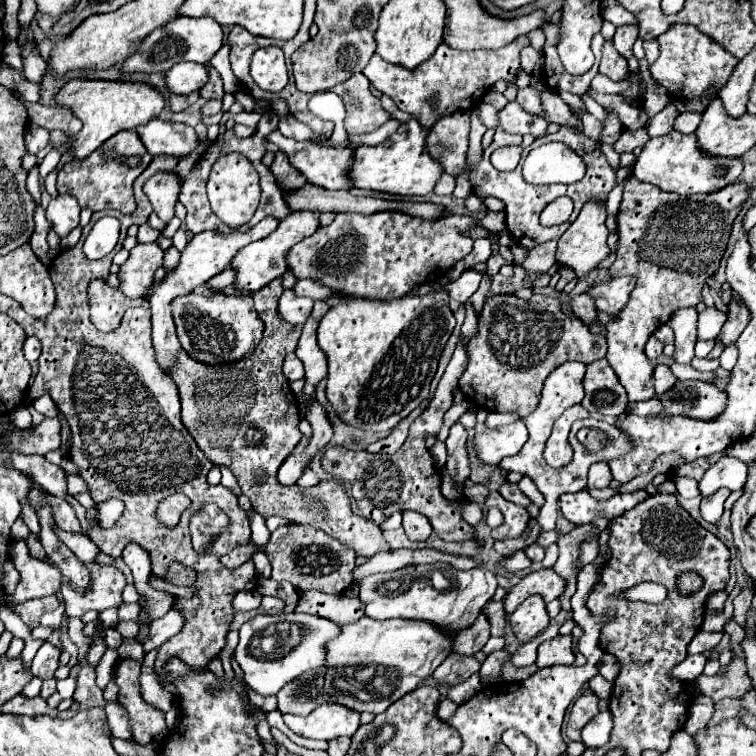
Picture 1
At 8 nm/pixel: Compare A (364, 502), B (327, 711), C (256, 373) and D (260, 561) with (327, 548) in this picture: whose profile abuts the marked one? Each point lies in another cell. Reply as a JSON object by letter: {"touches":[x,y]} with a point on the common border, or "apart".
{"A":"apart","B":"apart","C":{"touches":[328,535]},"D":{"touches":[268,561]}}

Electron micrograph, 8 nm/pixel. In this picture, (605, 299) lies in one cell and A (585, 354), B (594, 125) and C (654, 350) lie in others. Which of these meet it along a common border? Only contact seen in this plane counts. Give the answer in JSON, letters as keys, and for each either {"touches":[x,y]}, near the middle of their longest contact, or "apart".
{"A":"apart","B":"apart","C":"apart"}

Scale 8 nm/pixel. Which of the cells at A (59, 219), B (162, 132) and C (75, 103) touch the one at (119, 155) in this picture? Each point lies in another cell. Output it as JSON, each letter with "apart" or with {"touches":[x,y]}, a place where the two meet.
{"A":{"touches":[73,198]},"B":{"touches":[143,144]},"C":{"touches":[104,142]}}

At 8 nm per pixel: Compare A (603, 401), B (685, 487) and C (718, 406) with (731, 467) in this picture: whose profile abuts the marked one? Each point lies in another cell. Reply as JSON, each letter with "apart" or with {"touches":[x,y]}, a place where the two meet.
{"A":"apart","B":{"touches":[697,488]},"C":"apart"}

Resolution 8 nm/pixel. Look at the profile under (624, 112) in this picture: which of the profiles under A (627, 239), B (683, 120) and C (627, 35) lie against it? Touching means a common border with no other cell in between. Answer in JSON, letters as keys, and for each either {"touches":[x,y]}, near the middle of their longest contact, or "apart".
{"A":"apart","B":"apart","C":"apart"}

